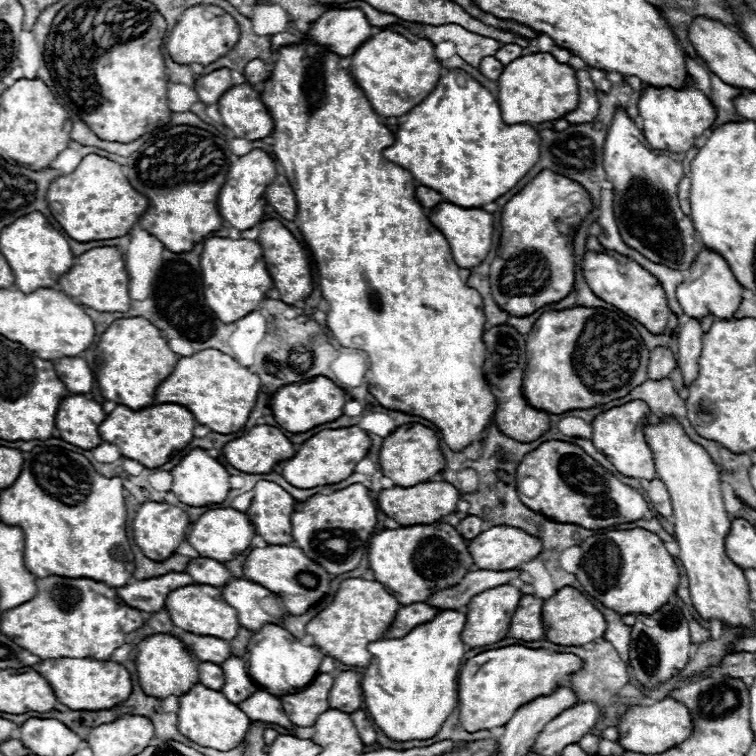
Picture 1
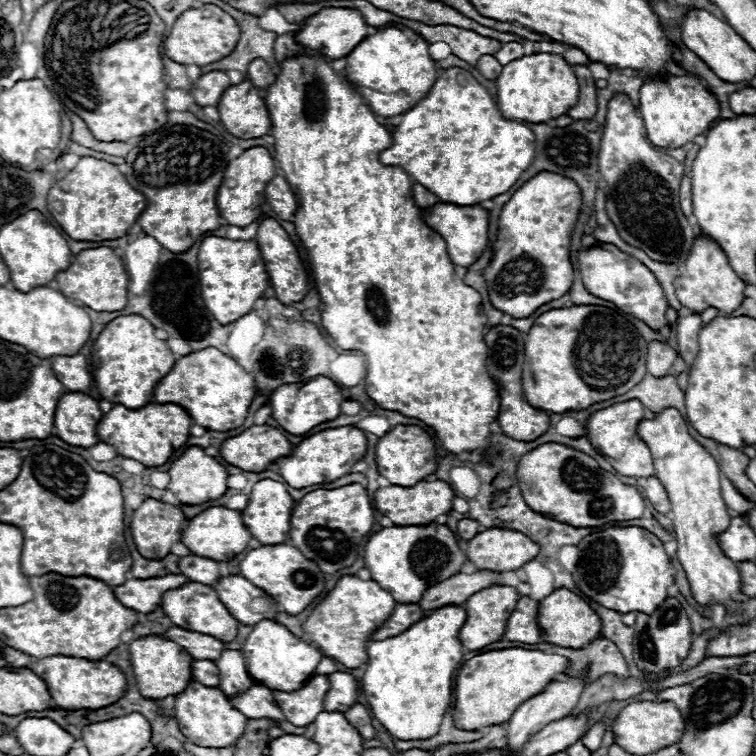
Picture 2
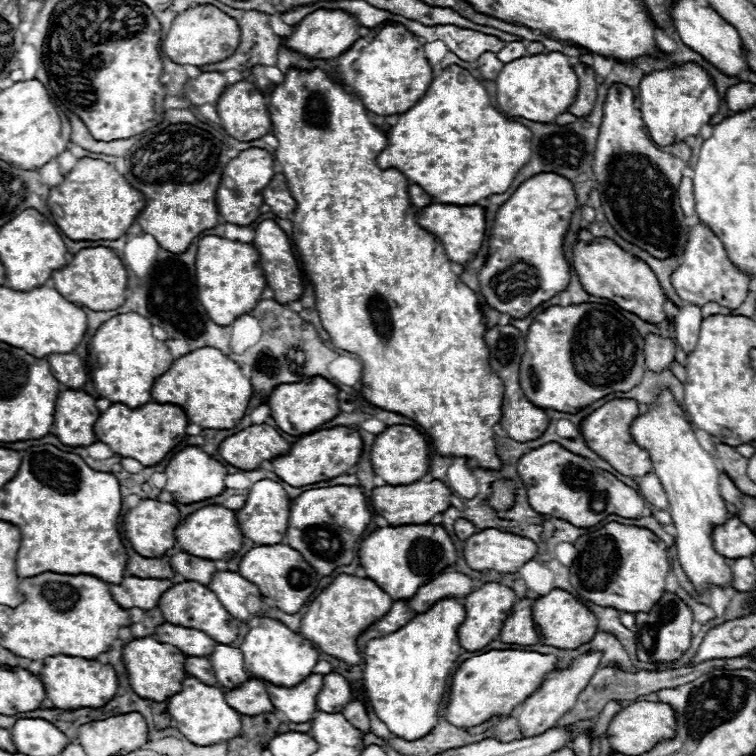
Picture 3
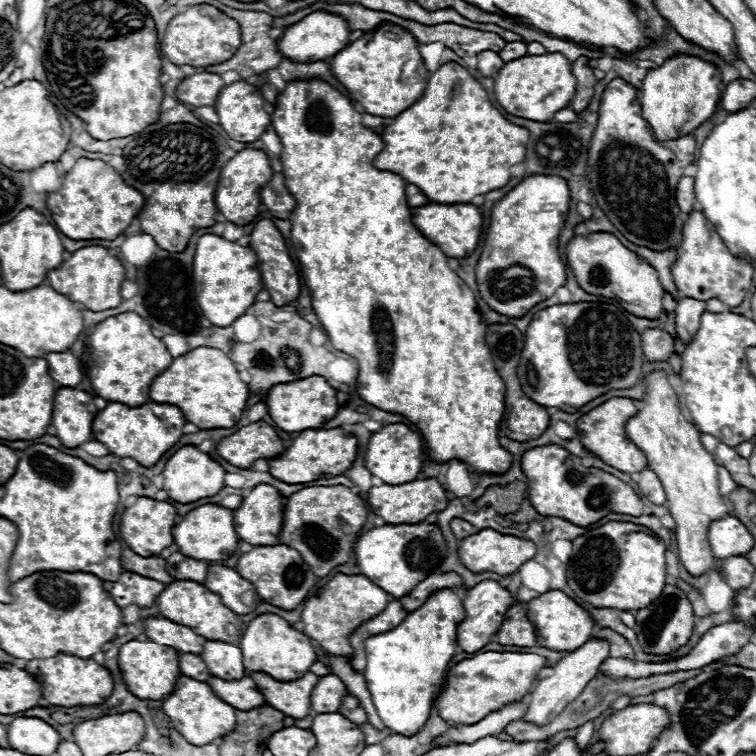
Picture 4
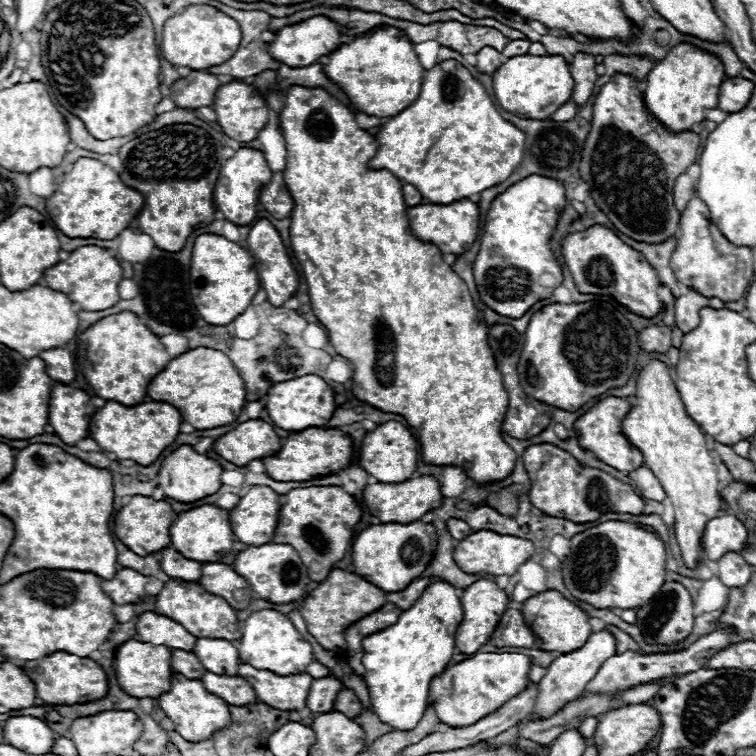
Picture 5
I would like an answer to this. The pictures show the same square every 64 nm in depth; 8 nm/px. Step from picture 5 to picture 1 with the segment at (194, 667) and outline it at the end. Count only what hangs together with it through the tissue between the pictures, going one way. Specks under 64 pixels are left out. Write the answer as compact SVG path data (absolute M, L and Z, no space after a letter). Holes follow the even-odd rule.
M200 662L198 664L198 682L206 688L222 688L224 686L224 672L218 664Z

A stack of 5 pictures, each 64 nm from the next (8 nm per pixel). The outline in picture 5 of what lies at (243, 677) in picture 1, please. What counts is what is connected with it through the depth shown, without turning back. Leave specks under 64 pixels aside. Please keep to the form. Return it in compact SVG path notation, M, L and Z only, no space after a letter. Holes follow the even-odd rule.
M198 638L194 644L194 650L198 660L204 664L206 670L216 672L216 674L228 674L228 676L238 676L238 648L220 638Z

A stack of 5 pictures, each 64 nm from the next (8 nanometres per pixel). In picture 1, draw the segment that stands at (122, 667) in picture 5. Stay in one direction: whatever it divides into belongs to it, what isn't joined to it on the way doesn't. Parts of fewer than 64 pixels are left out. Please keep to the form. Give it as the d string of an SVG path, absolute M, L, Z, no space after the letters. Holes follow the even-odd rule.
M154 634L136 644L136 672L138 684L144 694L154 698L166 698L170 694L182 696L198 682L198 658L174 636L170 634Z

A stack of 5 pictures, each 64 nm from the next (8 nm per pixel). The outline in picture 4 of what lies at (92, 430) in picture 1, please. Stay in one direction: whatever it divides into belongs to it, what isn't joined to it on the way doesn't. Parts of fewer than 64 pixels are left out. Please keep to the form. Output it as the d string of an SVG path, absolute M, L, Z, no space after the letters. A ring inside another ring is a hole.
M58 388L54 396L54 408L52 408L52 426L56 428L56 436L60 442L68 448L76 448L82 442L88 442L92 438L92 420L98 414L98 408L92 402L92 396L84 390L76 388Z

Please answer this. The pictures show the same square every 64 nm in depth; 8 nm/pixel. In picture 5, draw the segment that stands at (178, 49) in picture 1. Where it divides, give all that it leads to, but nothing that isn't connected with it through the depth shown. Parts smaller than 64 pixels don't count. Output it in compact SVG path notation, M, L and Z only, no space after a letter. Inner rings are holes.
M198 4L188 6L182 14L172 16L166 20L162 28L162 42L160 42L160 54L174 66L188 66L192 70L206 70L210 66L218 66L232 58L232 54L240 46L240 26L234 18L220 12L218 8Z

